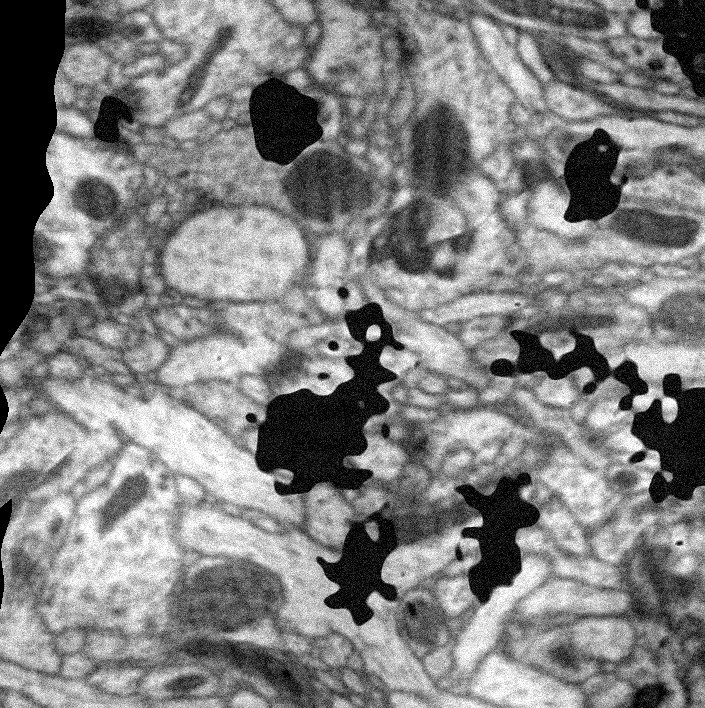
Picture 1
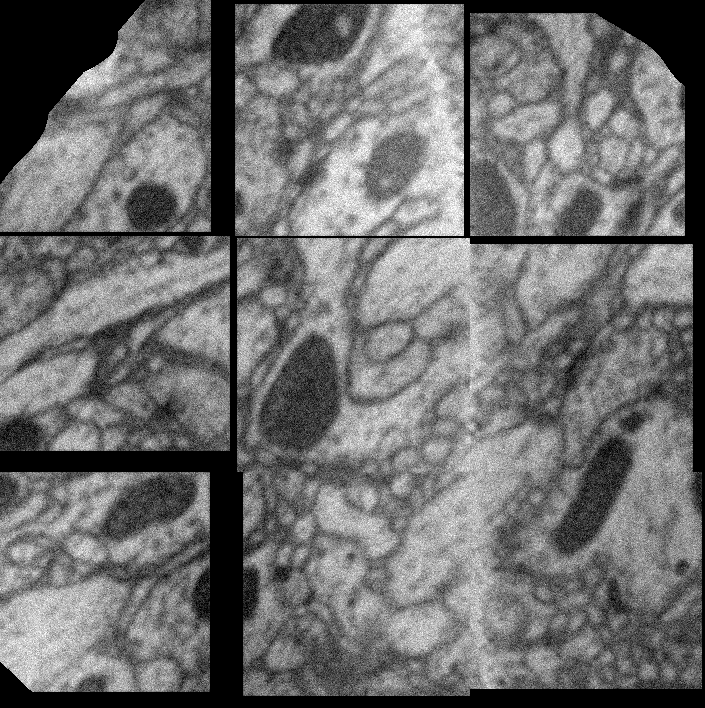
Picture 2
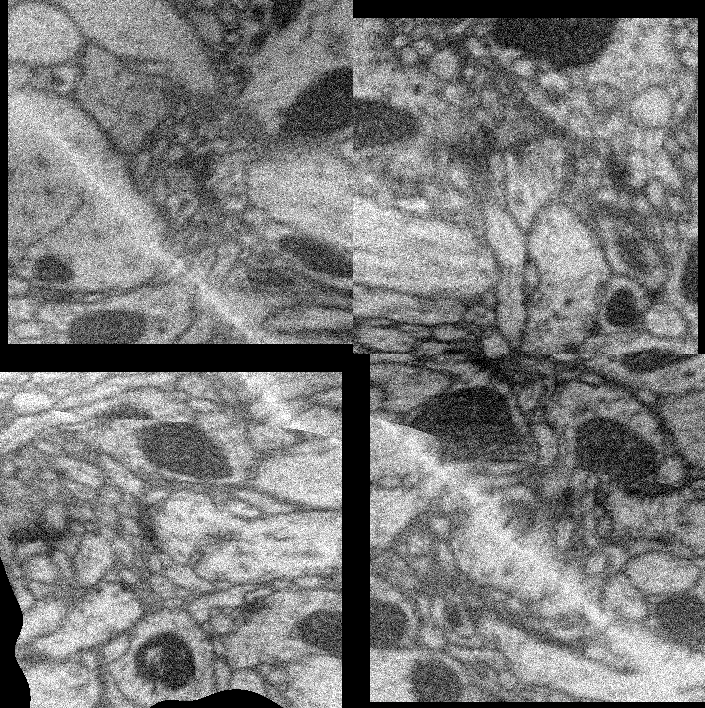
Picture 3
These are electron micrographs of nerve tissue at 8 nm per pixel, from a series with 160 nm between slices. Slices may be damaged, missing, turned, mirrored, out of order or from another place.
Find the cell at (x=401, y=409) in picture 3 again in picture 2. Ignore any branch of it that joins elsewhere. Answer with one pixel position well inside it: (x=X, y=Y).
(x=367, y=380)

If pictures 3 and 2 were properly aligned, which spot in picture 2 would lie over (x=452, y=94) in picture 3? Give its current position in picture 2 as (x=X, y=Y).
(x=507, y=621)

